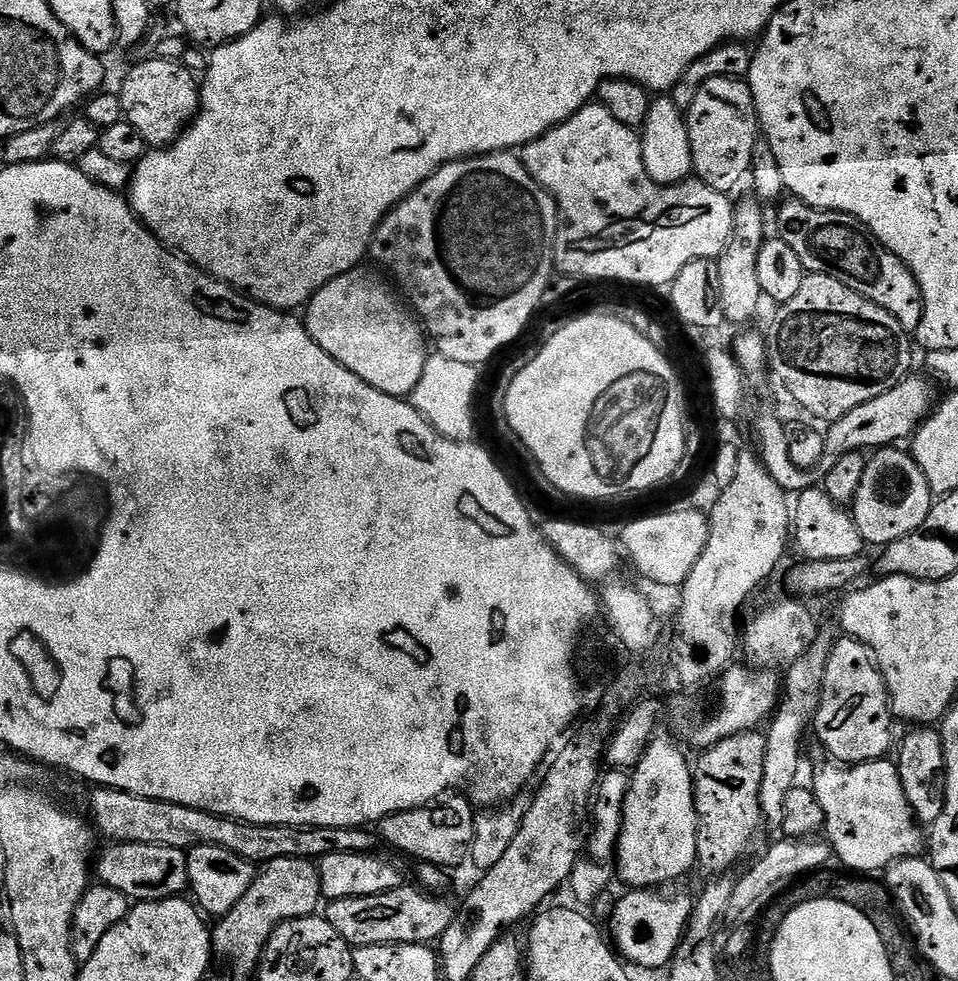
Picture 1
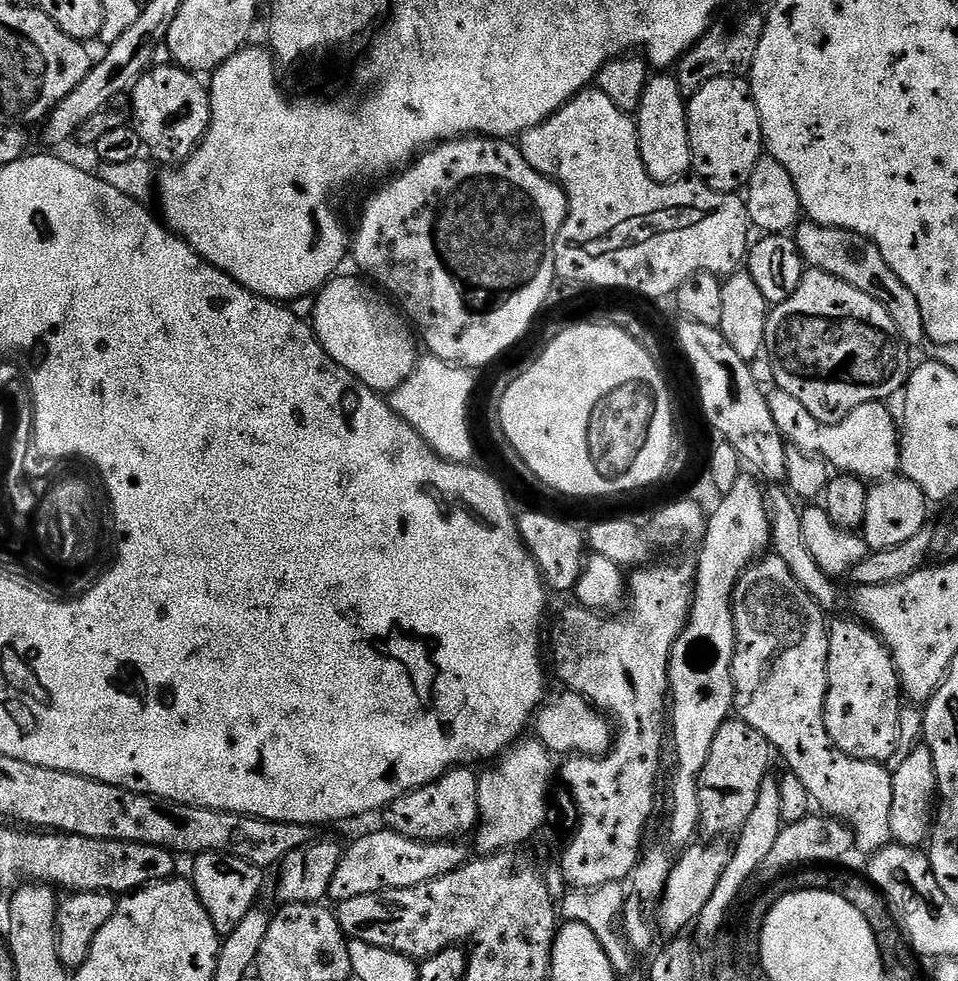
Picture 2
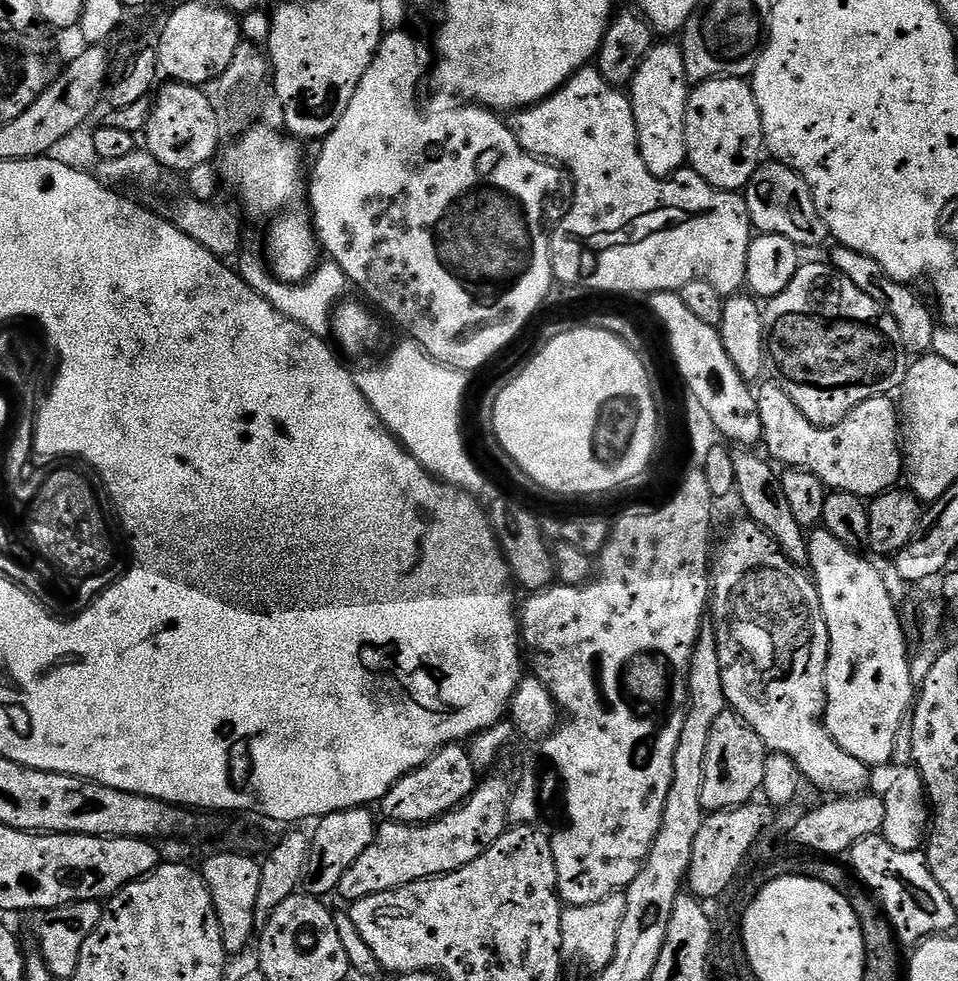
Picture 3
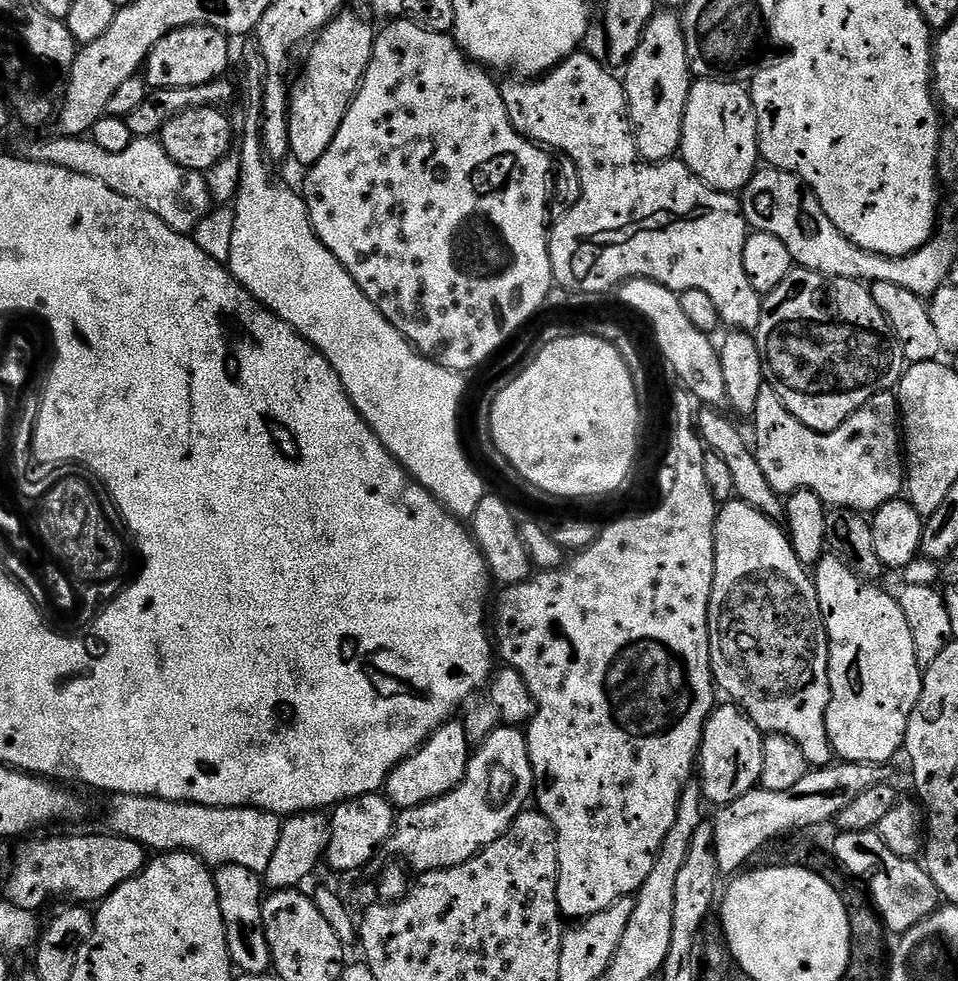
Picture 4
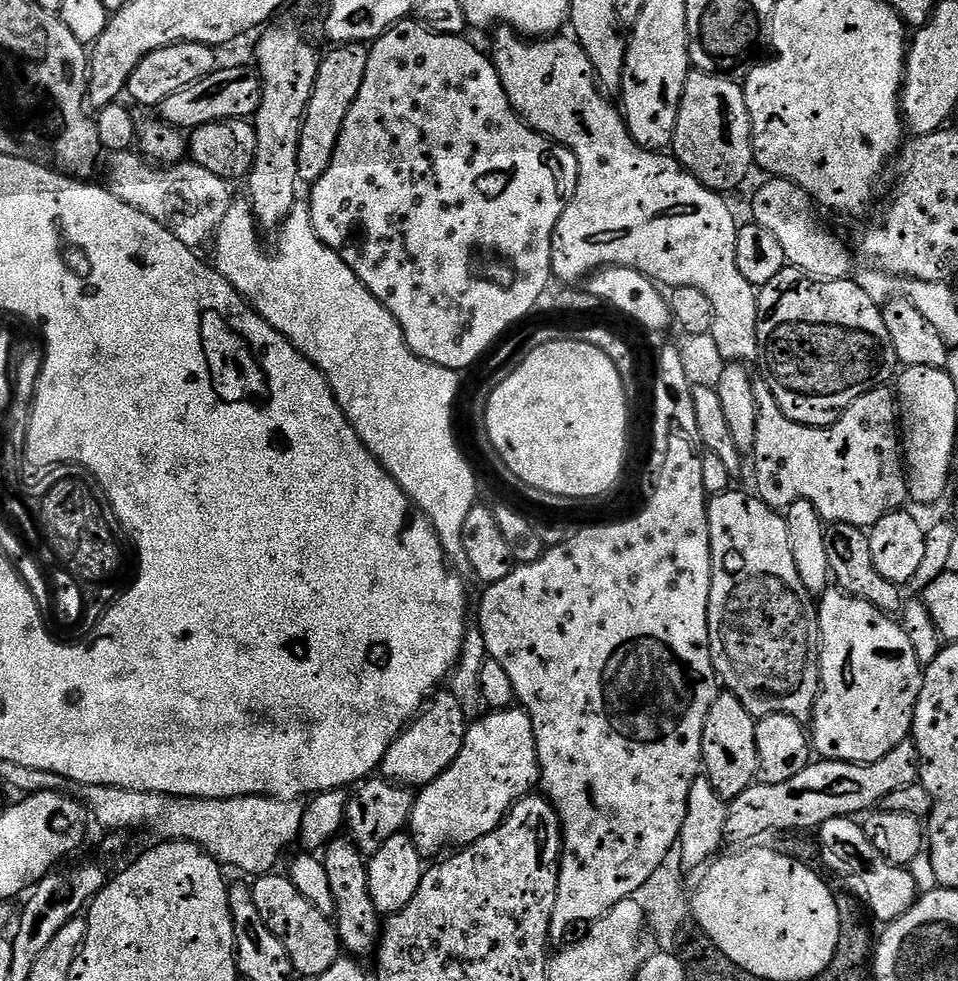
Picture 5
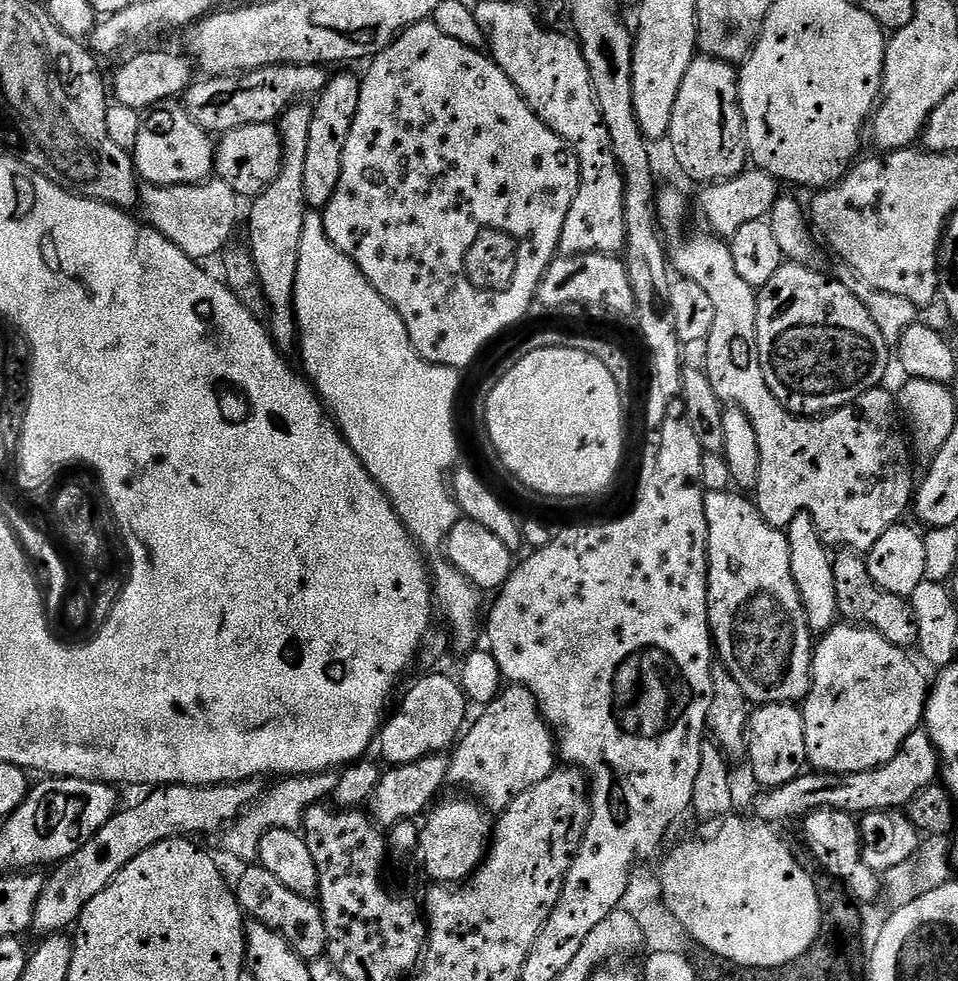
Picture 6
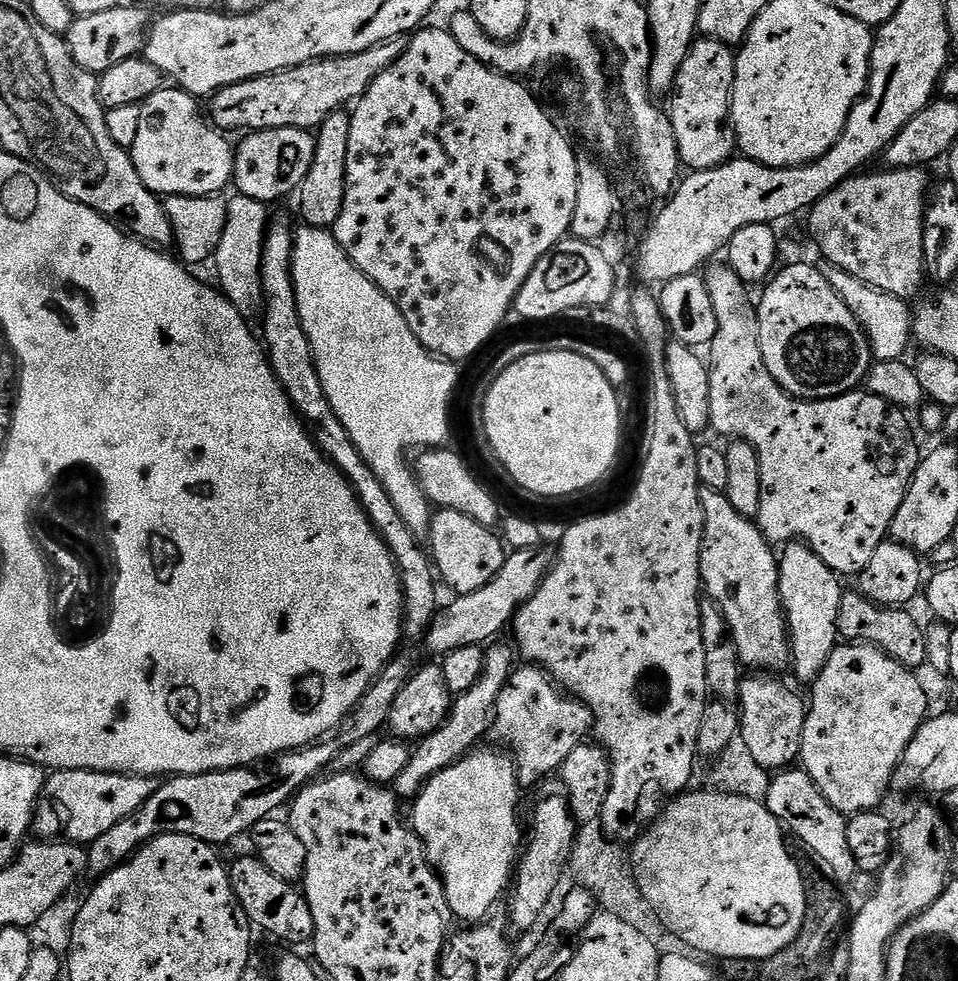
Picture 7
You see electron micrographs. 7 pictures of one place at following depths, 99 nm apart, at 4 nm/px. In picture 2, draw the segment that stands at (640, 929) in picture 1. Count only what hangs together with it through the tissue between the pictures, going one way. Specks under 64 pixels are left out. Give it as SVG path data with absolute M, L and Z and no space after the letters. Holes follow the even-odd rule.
M693 842L684 849L672 865L672 873L666 882L664 897L660 900L658 909L658 928L661 933L680 934L684 927L695 925L702 914L702 906L710 902L710 894L714 894L714 886L722 870L726 870L730 855L729 845L724 842Z

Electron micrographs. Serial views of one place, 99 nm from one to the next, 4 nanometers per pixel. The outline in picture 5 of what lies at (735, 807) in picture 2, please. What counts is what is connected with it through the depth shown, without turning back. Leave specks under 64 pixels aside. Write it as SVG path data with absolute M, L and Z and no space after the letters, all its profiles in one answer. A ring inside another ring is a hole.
M721 691L710 706L702 734L702 772L725 802L738 798L742 790L757 783L760 767L756 722L757 717L751 716L746 706L742 706L742 702L738 702L738 698L730 691Z

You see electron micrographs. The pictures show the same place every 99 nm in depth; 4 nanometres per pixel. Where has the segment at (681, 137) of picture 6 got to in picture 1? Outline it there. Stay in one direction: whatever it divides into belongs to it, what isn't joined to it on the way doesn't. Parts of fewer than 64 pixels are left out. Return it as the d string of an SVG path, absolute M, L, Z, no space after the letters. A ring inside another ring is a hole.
M719 76L710 78L698 90L698 98L688 107L686 113L688 133L690 134L690 150L692 151L692 170L695 179L701 180L719 192L735 193L740 183L745 183L751 173L751 155L758 137L758 121L756 118L756 103L747 79L734 76Z

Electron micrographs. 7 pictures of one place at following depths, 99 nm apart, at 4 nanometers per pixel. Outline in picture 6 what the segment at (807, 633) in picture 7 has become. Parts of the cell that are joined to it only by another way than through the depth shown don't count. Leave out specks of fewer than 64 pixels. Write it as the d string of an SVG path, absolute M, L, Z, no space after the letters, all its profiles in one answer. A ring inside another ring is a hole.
M799 512L788 523L786 535L790 546L790 570L794 574L794 586L798 586L802 606L806 610L808 625L811 626L813 633L829 632L840 616L838 590L834 590L834 566L829 549L820 537L815 520L808 512Z

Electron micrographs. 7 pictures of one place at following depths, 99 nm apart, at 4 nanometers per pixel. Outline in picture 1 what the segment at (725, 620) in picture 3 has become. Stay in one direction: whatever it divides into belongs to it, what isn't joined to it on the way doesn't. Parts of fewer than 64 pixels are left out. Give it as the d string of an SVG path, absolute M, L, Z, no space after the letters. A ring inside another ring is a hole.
M800 598L776 600L768 604L742 632L742 652L748 655L747 663L760 670L784 670L795 663L816 641L818 629L812 612ZM887 758L847 766L827 763L817 770L810 787L822 806L823 831L837 861L853 868L853 873L876 874L895 860L910 860L919 857L923 848L925 851L926 836L920 833L921 825L907 801L897 765Z

